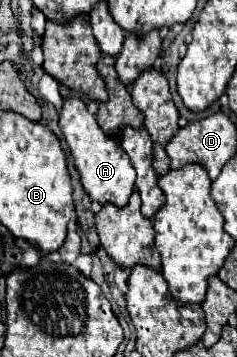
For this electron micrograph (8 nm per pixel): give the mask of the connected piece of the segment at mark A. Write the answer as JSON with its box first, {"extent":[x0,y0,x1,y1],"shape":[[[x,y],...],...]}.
{"extent":[59,98,135,206],"shape":[[[67,98],[63,102],[59,126],[75,158],[75,166],[81,174],[81,184],[87,190],[89,198],[97,200],[99,204],[113,202],[115,206],[123,206],[133,192],[135,170],[129,162],[129,156],[121,150],[119,140],[101,130],[97,118],[87,110],[87,104],[81,98]]]}

